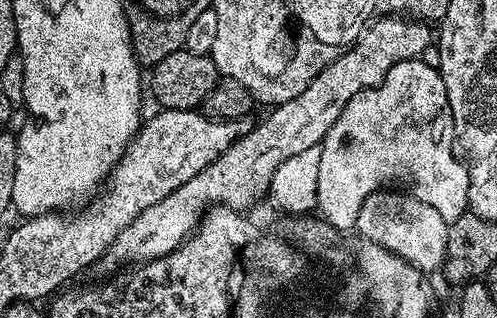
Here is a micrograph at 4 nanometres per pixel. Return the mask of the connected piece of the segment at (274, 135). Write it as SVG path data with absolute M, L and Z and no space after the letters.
M408 17L374 18L361 32L356 43L348 47L338 59L331 61L331 65L327 65L327 69L323 69L323 73L319 73L319 77L308 80L301 93L291 97L291 101L276 104L270 110L273 112L262 123L258 122L243 138L236 139L214 163L207 165L207 169L203 169L203 173L199 173L195 177L191 177L191 181L179 185L179 189L175 189L175 193L167 193L167 197L163 197L163 201L155 201L155 205L143 209L143 213L139 213L139 217L135 217L135 221L131 221L131 225L127 225L127 229L123 229L123 233L119 233L119 237L115 237L115 241L107 252L107 259L113 263L129 262L129 265L149 263L153 259L171 253L180 243L184 243L186 239L190 238L196 232L197 226L204 219L205 213L210 207L223 206L229 207L232 211L244 212L245 207L251 206L259 195L264 196L268 192L271 181L275 177L275 169L279 169L279 165L283 165L283 161L303 153L303 149L311 149L323 142L325 134L331 129L331 125L335 125L335 121L339 121L339 113L343 113L347 101L351 101L351 97L355 97L355 93L380 85L383 77L387 77L391 65L424 56L426 54L424 51L428 47L430 50L431 35L429 39L429 31L425 27L428 26L424 22L414 21Z

